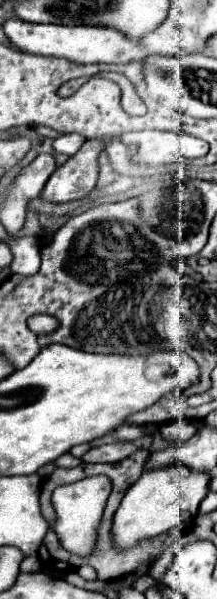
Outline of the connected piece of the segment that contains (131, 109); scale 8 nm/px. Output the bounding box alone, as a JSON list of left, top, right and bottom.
[99,73,147,115]

